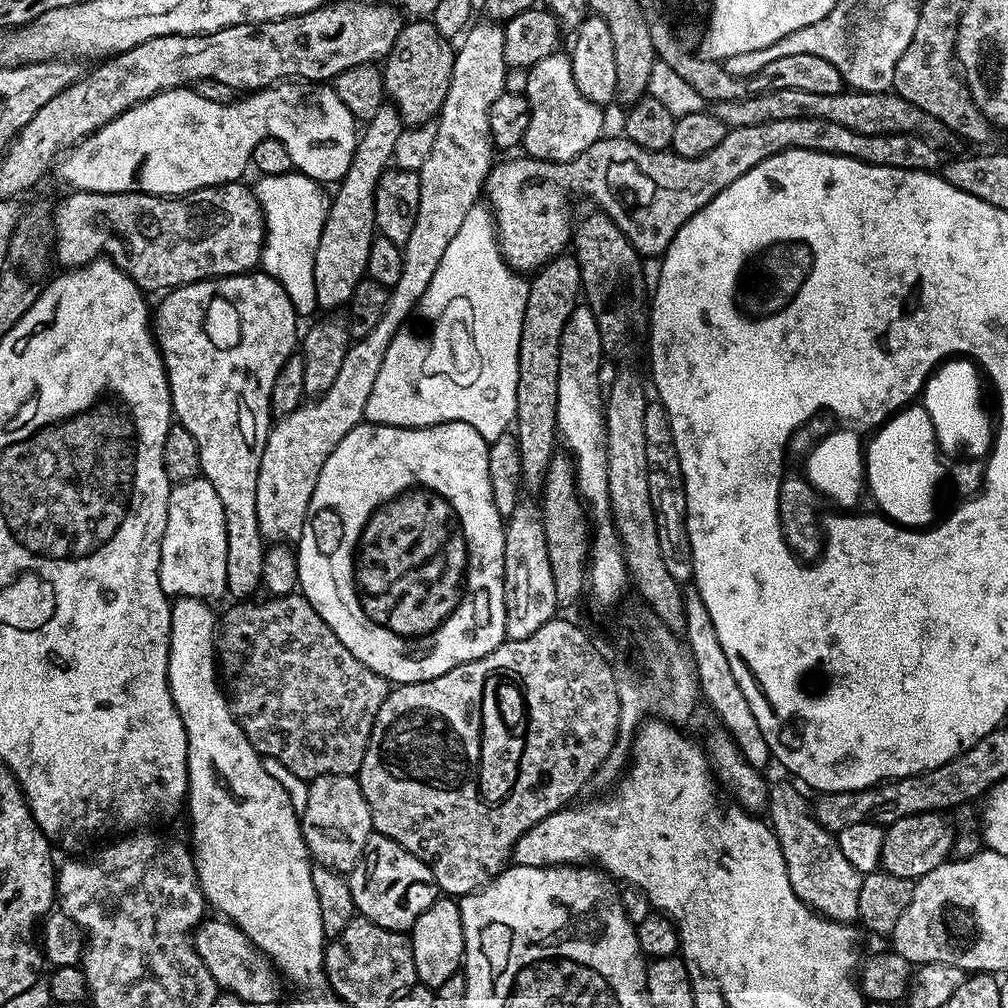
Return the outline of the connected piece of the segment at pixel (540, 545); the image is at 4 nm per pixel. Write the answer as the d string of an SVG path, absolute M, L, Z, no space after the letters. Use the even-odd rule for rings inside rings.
M521 498L518 506L514 506L514 514L507 517L504 530L504 605L506 606L505 637L509 640L525 640L538 630L538 626L546 626L546 622L554 619L558 612L556 595L554 594L554 574L550 574L550 558L546 554L546 534L542 519L542 508L528 498Z

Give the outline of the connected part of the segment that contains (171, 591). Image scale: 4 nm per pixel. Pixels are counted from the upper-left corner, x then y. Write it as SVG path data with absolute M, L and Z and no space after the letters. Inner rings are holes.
M203 475L168 489L166 530L162 534L160 585L169 598L189 596L209 602L227 593L226 514L218 490Z

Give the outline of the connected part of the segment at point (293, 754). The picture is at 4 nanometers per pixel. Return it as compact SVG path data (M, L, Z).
M302 594L260 599L233 603L218 620L218 672L240 729L261 757L278 758L298 778L311 782L320 776L356 776L378 710L390 691L389 681L354 658Z

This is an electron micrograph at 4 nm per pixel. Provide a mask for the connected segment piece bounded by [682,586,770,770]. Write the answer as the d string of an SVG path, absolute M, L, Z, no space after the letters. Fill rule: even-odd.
M695 586L683 589L684 593L684 630L683 639L686 641L687 651L690 653L692 666L696 674L698 692L706 703L712 707L717 716L719 727L732 735L732 741L738 746L742 758L750 766L761 770L770 764L770 753L766 738L762 738L762 729L754 718L754 710L746 702L746 694L742 694L742 686L734 679L730 671L730 662L722 650L722 642L718 642L718 634L714 630L714 622L710 622L710 612L702 602Z

